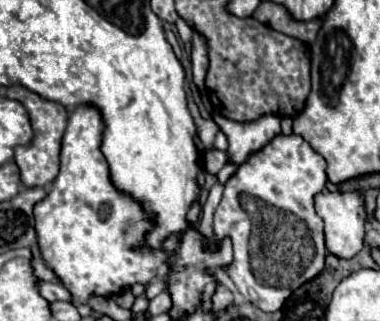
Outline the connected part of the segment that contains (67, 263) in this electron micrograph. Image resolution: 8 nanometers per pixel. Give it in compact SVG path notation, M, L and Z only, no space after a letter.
M80 105L70 113L62 139L60 173L48 197L34 207L40 251L72 293L74 305L86 303L90 295L110 297L134 283L146 285L180 247L180 237L174 233L162 241L160 249L146 245L146 235L154 229L154 215L114 187L100 151L102 133L102 113L94 105Z

